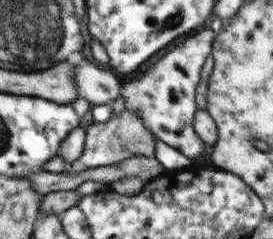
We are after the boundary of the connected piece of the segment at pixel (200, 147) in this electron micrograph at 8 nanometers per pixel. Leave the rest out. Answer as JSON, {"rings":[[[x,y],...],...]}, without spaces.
{"rings":[[[208,28],[194,35],[194,37],[186,39],[179,47],[166,53],[158,63],[152,65],[151,68],[142,73],[139,79],[136,78],[129,83],[122,84],[120,87],[120,98],[125,100],[126,110],[136,110],[143,117],[145,126],[156,138],[161,139],[164,143],[178,150],[178,152],[190,160],[200,158],[200,156],[209,151],[208,145],[206,145],[195,132],[193,119],[199,110],[196,106],[195,96],[201,78],[200,69],[202,69],[202,65],[206,63],[208,55],[211,54],[215,35],[214,31]]]}

